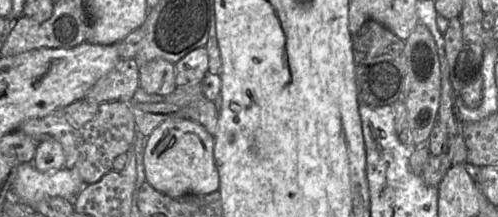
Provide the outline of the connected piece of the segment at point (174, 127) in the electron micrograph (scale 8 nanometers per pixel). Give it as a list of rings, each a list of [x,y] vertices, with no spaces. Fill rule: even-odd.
[[[171,119],[158,126],[148,137],[144,156],[147,181],[159,192],[178,198],[187,194],[207,195],[219,190],[220,178],[214,160],[215,135],[191,119]]]

